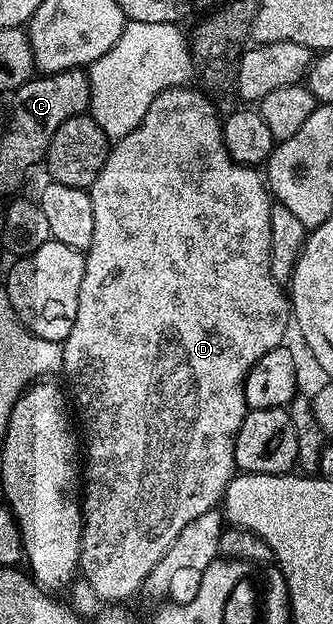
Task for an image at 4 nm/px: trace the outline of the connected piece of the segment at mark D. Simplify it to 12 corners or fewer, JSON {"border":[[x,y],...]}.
{"border":[[171,87],[114,140],[62,378],[82,578],[142,592],[293,323],[273,199]]}

